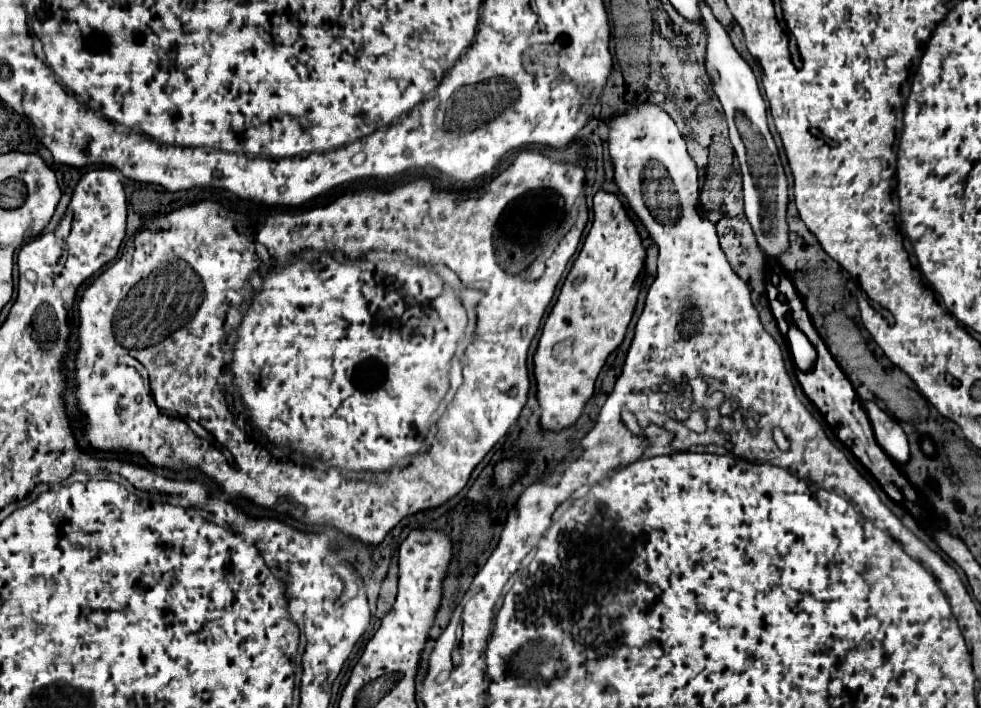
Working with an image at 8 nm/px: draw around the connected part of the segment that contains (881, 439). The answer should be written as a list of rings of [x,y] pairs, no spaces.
[[[863,400],[861,404],[869,416],[869,422],[873,424],[873,434],[877,444],[885,450],[889,458],[893,458],[899,464],[905,464],[909,460],[909,444],[899,422],[891,414],[883,412],[871,400]]]

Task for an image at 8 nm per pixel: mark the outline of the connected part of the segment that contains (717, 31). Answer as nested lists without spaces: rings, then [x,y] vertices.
[[[701,4],[701,16],[705,20],[705,28],[709,34],[707,58],[705,58],[707,74],[711,78],[713,92],[717,94],[723,106],[723,112],[729,124],[731,146],[741,164],[745,216],[753,228],[759,248],[765,252],[767,258],[777,260],[781,258],[781,254],[789,250],[789,226],[787,226],[789,198],[787,198],[787,176],[783,170],[783,162],[779,158],[775,140],[767,124],[767,106],[759,92],[753,70],[733,48],[727,32],[721,28],[721,24],[717,24],[707,4]]]

